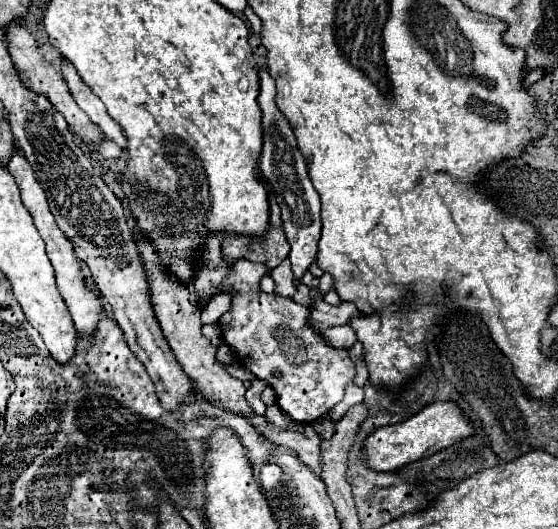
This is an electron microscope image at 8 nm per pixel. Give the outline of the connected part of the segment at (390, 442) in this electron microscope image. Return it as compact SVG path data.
M435 401L403 423L387 425L387 427L373 431L363 441L363 455L369 463L369 469L373 469L373 471L395 471L407 463L435 455L437 451L447 449L449 445L459 443L459 441L471 437L473 433L475 433L475 427L467 421L465 413L461 411L461 407L457 403Z

